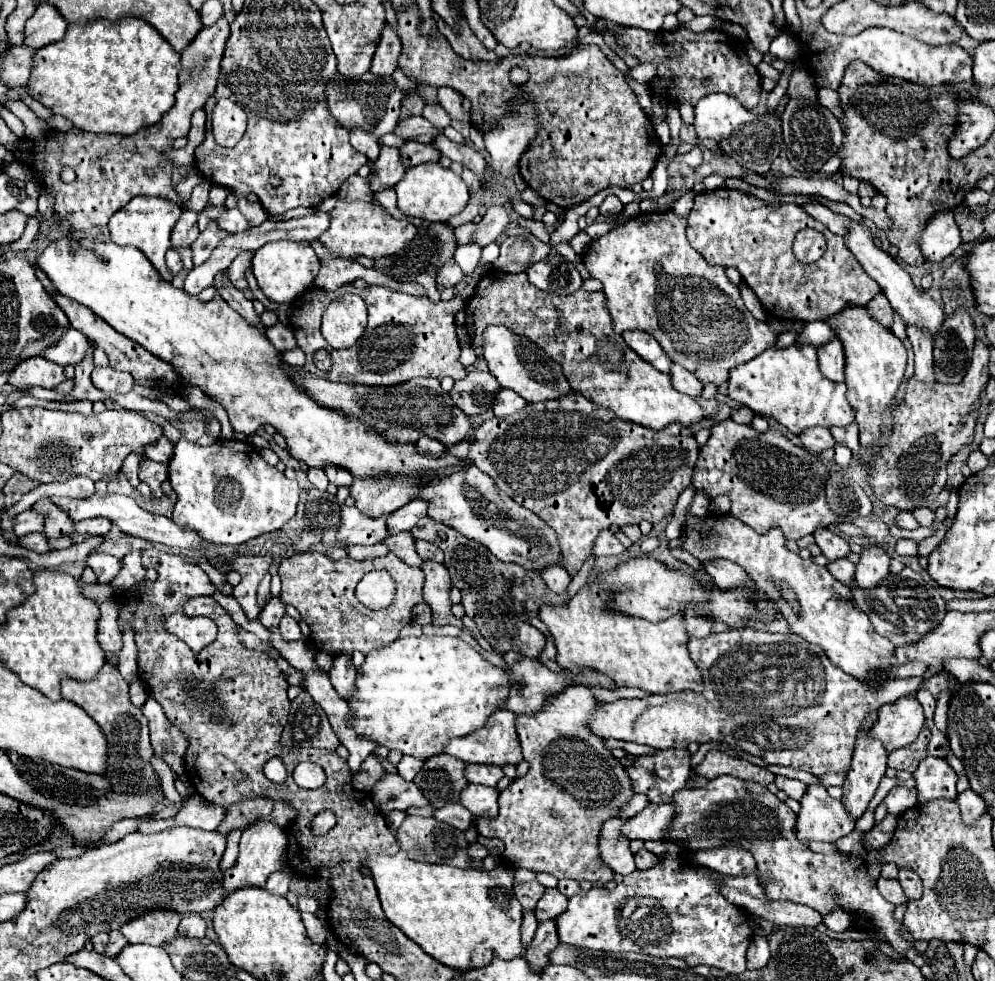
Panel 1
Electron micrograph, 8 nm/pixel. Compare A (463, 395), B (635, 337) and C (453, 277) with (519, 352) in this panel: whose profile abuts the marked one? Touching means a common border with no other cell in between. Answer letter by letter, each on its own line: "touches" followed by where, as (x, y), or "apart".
A: touches (495, 378)
B: apart
C: apart

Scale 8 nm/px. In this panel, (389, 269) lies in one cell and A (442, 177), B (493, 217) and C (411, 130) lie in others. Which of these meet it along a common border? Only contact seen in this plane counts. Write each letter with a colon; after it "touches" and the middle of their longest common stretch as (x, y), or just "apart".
A: touches (427, 219)
B: touches (454, 238)
C: apart

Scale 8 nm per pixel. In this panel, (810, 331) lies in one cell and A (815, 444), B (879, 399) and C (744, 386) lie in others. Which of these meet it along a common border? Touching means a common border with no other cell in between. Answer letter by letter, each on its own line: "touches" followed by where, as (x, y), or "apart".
A: apart
B: touches (832, 328)
C: touches (807, 343)

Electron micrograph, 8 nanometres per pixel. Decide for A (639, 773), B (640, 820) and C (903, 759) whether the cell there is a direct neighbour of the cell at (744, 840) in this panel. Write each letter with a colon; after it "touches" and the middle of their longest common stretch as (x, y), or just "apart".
A: touches (676, 792)
B: touches (670, 820)
C: apart

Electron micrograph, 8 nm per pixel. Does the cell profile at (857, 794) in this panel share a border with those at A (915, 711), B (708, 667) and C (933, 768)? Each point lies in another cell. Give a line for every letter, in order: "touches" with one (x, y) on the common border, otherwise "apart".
A: touches (879, 740)
B: touches (851, 754)
C: apart

